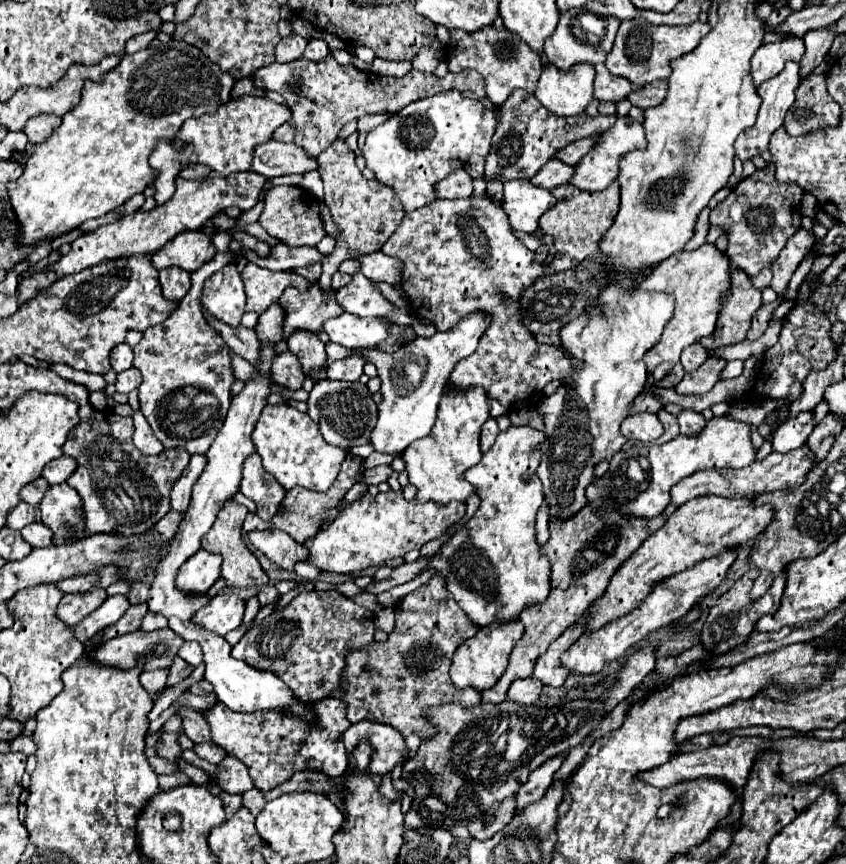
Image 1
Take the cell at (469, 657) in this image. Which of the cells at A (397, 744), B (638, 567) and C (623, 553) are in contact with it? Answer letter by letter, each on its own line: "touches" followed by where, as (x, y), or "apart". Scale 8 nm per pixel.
A: apart
B: apart
C: touches (508, 657)

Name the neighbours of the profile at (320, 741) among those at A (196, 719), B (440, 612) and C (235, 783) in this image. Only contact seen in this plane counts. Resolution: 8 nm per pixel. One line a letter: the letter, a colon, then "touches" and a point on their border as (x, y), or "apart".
A: touches (207, 725)
B: touches (342, 704)
C: touches (244, 766)

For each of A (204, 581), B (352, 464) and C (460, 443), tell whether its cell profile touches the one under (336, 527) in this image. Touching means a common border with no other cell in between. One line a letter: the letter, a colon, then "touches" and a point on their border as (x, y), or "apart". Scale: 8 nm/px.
A: apart
B: touches (311, 536)
C: touches (438, 503)

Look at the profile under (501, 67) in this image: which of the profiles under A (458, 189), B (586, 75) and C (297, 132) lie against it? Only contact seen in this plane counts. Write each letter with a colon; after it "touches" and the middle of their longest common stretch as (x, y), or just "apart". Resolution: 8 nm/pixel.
A: apart
B: touches (538, 77)
C: touches (475, 71)

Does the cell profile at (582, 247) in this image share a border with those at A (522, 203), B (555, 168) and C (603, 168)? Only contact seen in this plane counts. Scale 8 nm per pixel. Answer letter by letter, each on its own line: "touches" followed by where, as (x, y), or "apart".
A: touches (548, 209)
B: touches (558, 185)
C: touches (590, 191)

